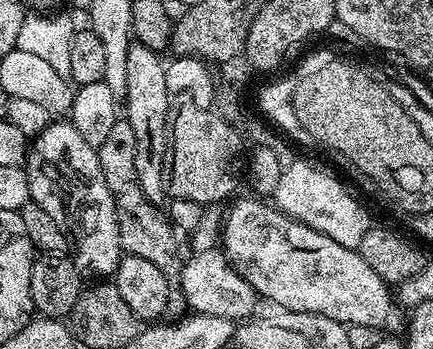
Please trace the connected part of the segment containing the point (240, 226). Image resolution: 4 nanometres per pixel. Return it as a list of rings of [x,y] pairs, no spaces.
[[[255,199],[259,201],[239,201],[230,210],[225,213],[223,222],[223,235],[221,238],[222,248],[225,250],[228,261],[234,265],[235,270],[242,275],[244,279],[255,288],[256,294],[260,298],[263,297],[267,301],[272,301],[275,307],[289,313],[312,313],[313,315],[325,315],[334,321],[340,321],[342,325],[360,325],[361,327],[373,327],[380,331],[387,331],[391,324],[398,319],[399,313],[395,310],[395,305],[391,302],[392,290],[387,282],[381,279],[381,275],[377,275],[377,271],[373,271],[373,267],[369,267],[369,263],[365,263],[365,259],[361,259],[358,249],[350,249],[349,247],[341,247],[341,243],[333,243],[333,239],[329,239],[329,235],[321,235],[317,231],[313,231],[305,223],[294,221],[292,217],[287,217],[282,211],[276,209],[274,204],[265,202],[263,199]]]

